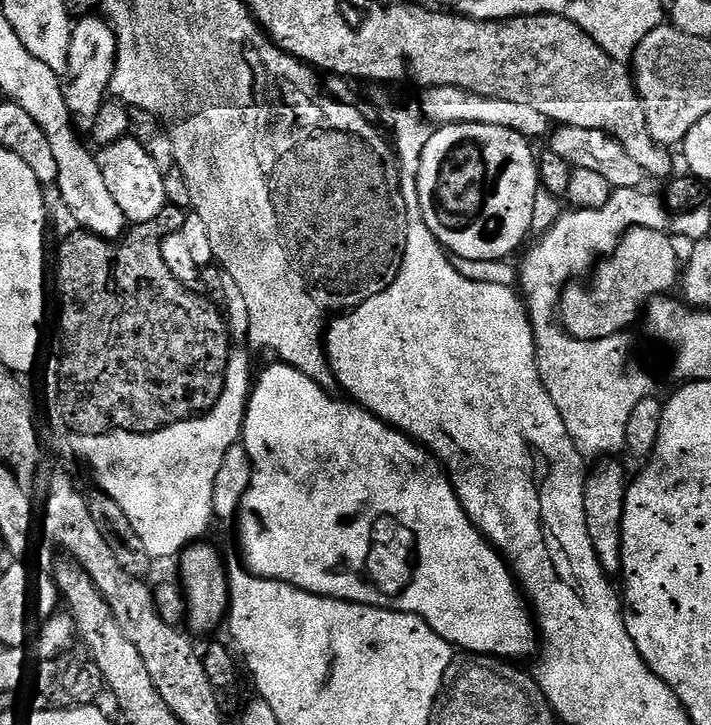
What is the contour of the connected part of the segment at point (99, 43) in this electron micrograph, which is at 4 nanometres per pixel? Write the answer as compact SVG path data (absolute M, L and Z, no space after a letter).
M93 14L75 21L66 69L67 75L72 75L72 81L69 84L67 81L64 97L72 115L72 123L81 133L91 133L94 118L98 118L98 110L102 110L106 103L116 70L117 53L116 29L103 15Z

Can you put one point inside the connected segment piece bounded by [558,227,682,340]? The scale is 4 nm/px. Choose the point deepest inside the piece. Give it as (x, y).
(645, 264)

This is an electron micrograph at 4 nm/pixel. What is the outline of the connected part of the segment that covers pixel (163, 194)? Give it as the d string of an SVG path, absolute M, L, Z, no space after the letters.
M125 138L107 145L104 153L99 153L100 169L106 178L106 186L110 186L110 194L114 194L114 202L122 206L122 214L133 225L147 226L151 220L162 214L165 204L169 203L165 173L156 165L151 151L144 148L133 138Z

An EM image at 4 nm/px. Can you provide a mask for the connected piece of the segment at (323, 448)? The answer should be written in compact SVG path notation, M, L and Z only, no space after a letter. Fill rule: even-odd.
M272 362L261 376L259 373L255 377L242 437L244 449L252 460L254 475L252 487L244 495L238 513L240 544L244 547L243 563L248 571L267 580L286 582L315 596L329 596L331 600L345 600L351 604L365 604L420 616L445 642L451 644L453 649L464 654L499 656L509 662L520 662L523 656L530 655L535 648L537 651L538 624L534 619L533 609L526 603L508 561L488 543L483 532L473 524L464 507L460 505L460 496L456 493L456 486L444 465L423 444L417 444L405 432L379 420L374 413L367 412L351 399L335 400L334 397L328 396L328 391L325 385L302 374L302 370L279 362Z

